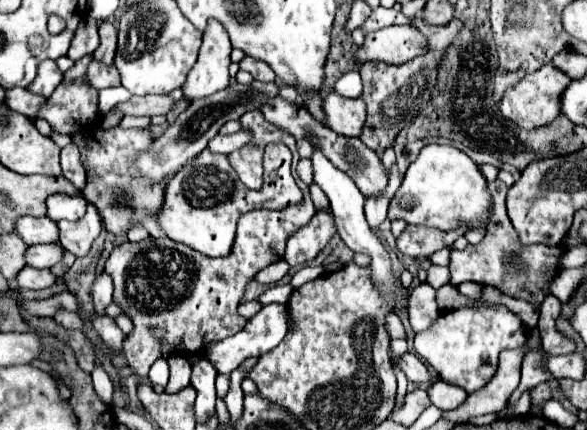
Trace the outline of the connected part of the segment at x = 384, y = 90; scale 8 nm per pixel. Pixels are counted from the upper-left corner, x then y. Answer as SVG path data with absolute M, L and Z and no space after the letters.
M414 19L412 25L420 29L428 39L428 53L422 57L414 57L412 61L406 61L402 65L386 65L382 61L366 61L360 69L364 93L362 99L368 107L368 117L362 129L360 139L374 151L384 151L390 147L396 139L396 135L424 109L424 105L430 101L430 93L434 91L438 83L438 63L442 59L442 53L446 47L454 41L458 31L462 29L460 21L450 21L442 27L430 27L422 23L422 19Z

